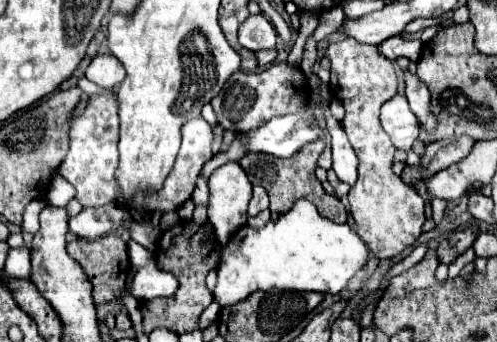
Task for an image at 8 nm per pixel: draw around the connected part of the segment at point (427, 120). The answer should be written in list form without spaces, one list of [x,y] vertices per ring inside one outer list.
[[[405,70],[405,96],[409,102],[409,108],[419,118],[421,128],[427,132],[435,132],[437,120],[429,110],[429,90],[427,86],[409,70]]]

